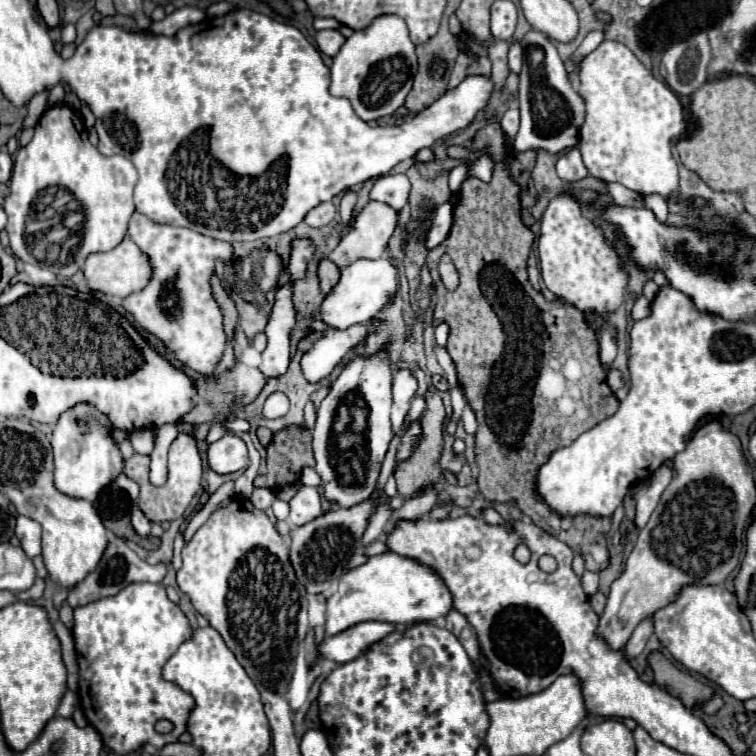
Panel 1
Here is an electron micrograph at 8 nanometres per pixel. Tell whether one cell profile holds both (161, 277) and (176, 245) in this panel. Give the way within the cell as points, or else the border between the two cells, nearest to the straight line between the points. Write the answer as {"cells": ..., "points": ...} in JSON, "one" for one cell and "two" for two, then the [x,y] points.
{"cells":"one","points":[[173,261]]}

